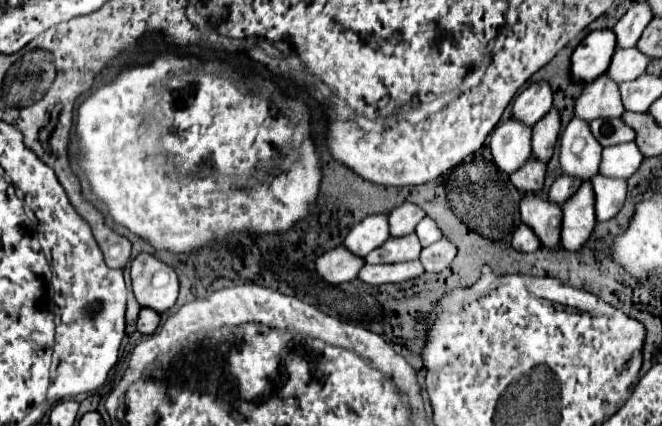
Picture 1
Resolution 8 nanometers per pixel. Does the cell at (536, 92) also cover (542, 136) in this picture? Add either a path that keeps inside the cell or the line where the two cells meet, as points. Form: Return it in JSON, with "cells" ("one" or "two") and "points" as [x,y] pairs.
{"cells":"two","points":[[532,128],[534,128],[534,126],[541,119],[543,119],[543,117],[546,117],[547,113],[550,113],[550,110],[552,108]]}

